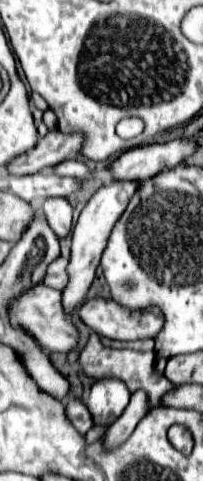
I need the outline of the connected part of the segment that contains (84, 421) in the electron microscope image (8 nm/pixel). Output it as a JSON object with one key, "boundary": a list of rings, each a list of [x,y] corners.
{"boundary":[[[70,400],[66,404],[66,416],[80,434],[86,434],[92,428],[92,416],[80,400]]]}

